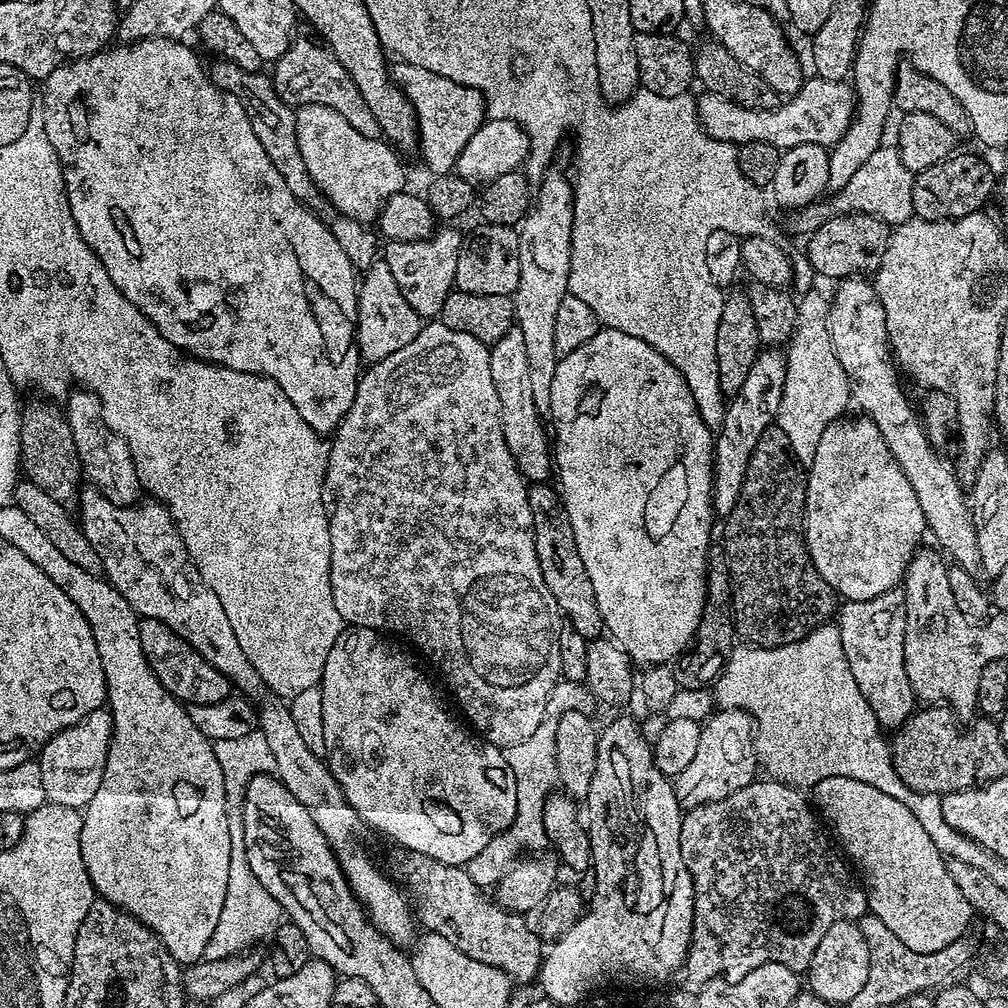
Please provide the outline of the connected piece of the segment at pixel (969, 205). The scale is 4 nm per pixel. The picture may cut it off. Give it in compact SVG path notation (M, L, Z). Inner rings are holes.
M961 151L944 160L934 162L934 166L926 166L926 170L915 173L914 176L914 213L922 220L957 220L981 211L988 199L993 199L994 189L998 184L997 173L992 173L992 168L980 156L971 156L970 153Z

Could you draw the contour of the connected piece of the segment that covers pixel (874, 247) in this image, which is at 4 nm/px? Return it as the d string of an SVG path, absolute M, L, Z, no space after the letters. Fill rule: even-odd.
M847 212L844 216L833 215L807 237L808 260L820 276L847 278L857 274L872 274L886 255L889 235L889 225L876 216L861 212Z

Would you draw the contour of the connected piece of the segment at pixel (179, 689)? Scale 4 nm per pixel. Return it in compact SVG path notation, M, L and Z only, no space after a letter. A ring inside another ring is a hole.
M158 618L141 619L138 638L142 642L142 654L146 654L150 670L154 670L158 682L162 682L164 689L181 704L187 706L222 702L233 695L234 689L226 674L214 670L214 666L210 666L210 662L206 662L206 658L202 658L202 654L198 654L190 642L174 634L166 622L158 622Z

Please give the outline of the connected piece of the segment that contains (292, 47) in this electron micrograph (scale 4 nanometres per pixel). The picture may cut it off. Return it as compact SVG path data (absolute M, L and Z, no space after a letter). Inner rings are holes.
M297 35L288 45L288 49L280 55L279 60L275 61L273 68L276 69L271 69L270 75L276 93L293 106L325 104L326 107L333 108L331 111L335 115L344 116L346 122L350 122L350 126L358 130L358 134L375 140L381 139L378 118L370 114L370 106L366 106L366 98L358 94L358 86L354 86L354 78L348 76L346 66L342 66L342 62L334 58L327 44L308 36Z

